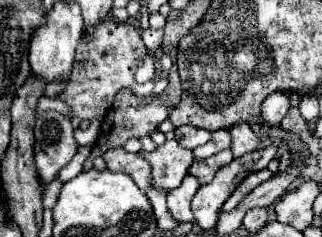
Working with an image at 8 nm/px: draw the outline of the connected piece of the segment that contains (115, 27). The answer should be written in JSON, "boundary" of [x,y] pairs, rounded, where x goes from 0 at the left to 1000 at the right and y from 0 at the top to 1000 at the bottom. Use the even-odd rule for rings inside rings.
{"boundary":[[[320,84],[295,110],[276,110],[258,127],[214,354],[183,397],[183,414],[220,447],[227,489],[252,506],[289,506],[326,489],[332,456],[345,456],[345,422],[370,380],[407,380],[425,405],[469,405],[481,338],[457,338],[450,354],[419,346],[419,295],[450,236],[457,203],[419,101]]]}

